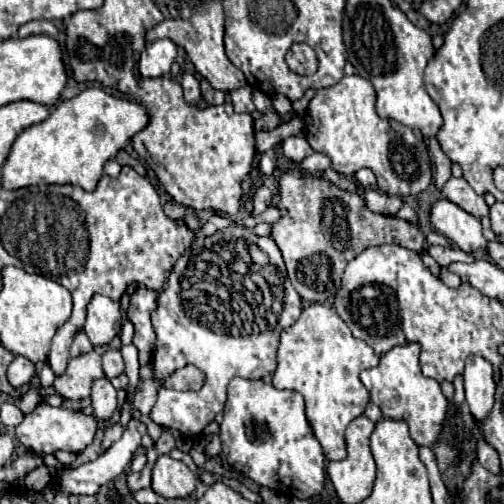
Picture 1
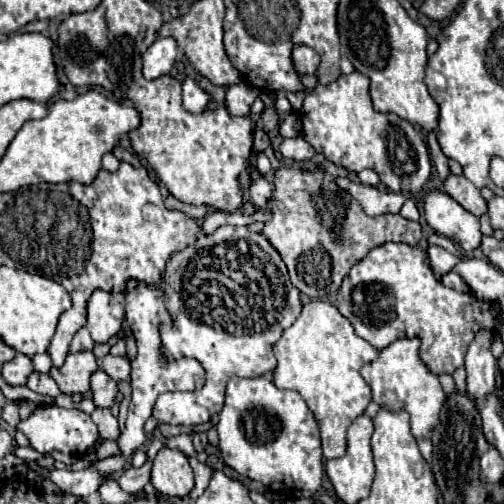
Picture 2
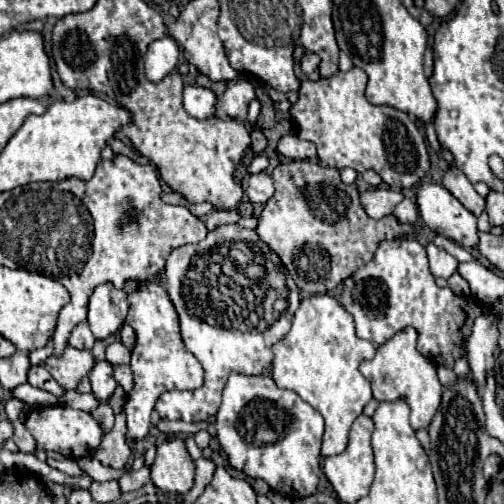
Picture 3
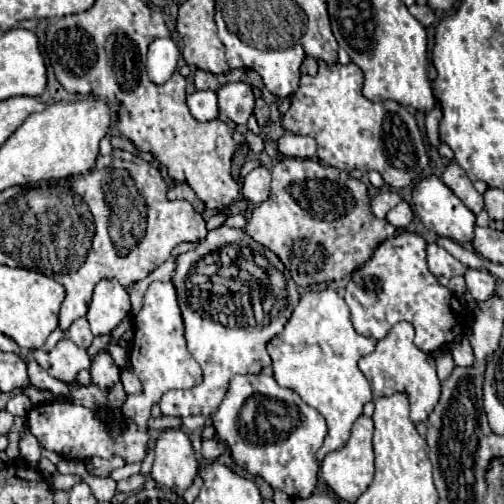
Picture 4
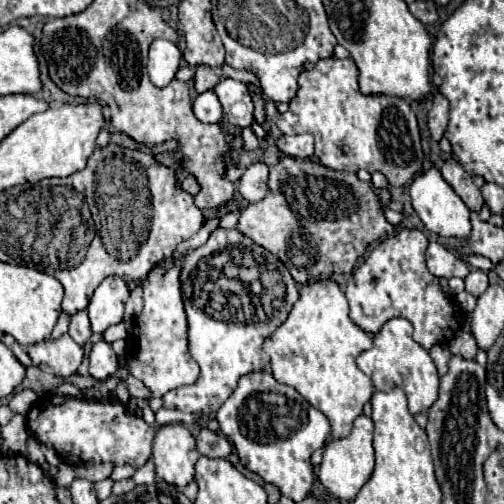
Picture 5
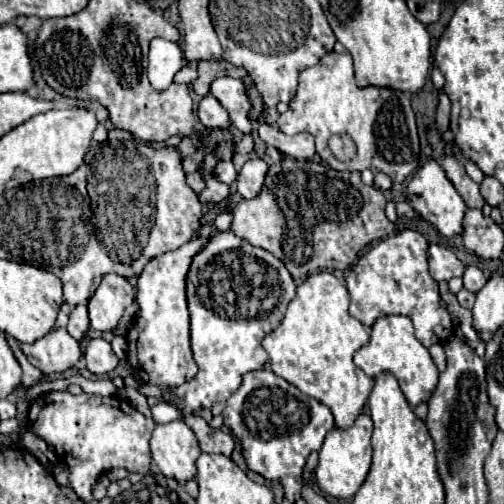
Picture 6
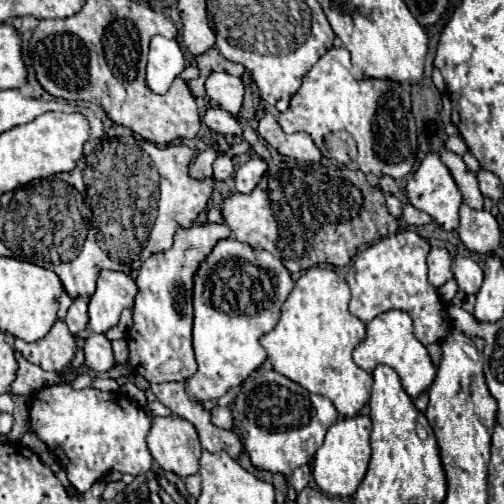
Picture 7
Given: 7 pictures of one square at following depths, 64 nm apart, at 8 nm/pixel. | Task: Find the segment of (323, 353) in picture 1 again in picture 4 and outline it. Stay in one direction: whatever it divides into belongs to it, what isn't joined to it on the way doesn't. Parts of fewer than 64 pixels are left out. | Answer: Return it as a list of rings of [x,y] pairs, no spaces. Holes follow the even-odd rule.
[[[310,290],[300,296],[284,330],[274,336],[266,350],[272,358],[274,380],[300,394],[300,398],[316,408],[328,424],[328,434],[322,448],[316,452],[320,462],[328,452],[338,450],[350,438],[354,420],[362,414],[362,406],[372,400],[370,382],[358,368],[358,360],[372,352],[376,340],[358,334],[350,322],[350,310],[344,298],[332,290]]]

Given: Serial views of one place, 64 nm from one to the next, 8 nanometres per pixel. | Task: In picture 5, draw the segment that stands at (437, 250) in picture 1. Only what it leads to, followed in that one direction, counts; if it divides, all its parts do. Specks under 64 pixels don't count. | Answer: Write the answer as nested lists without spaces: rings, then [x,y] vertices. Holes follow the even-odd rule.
[[[430,242],[426,250],[426,260],[428,260],[428,270],[436,278],[452,278],[452,276],[466,278],[466,274],[470,272],[470,268],[454,252],[450,252],[446,246],[438,242]]]

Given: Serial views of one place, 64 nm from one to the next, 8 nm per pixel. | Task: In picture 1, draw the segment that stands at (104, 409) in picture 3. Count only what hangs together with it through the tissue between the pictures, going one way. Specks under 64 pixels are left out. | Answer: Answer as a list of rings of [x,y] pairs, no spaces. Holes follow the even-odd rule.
[[[98,420],[98,428],[104,430],[104,444],[102,444],[102,450],[106,450],[112,442],[116,442],[122,434],[122,426],[120,424],[110,424],[110,420]]]

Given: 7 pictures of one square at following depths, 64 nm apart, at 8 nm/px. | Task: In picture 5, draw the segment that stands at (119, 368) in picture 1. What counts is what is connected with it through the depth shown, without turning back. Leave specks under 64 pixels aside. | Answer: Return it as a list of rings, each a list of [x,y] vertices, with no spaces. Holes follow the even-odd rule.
[[[128,376],[126,382],[128,382],[128,390],[130,390],[132,396],[136,396],[136,398],[150,398],[148,388],[140,380],[136,380],[134,376]]]

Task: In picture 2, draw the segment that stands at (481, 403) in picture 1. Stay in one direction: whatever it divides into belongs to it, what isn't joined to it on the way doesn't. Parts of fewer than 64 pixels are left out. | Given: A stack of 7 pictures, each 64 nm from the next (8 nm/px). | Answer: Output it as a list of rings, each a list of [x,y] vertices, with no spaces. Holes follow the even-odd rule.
[[[476,332],[476,340],[472,340],[466,352],[466,390],[478,402],[486,398],[488,392],[494,388],[494,372],[496,372],[496,358],[490,352],[494,336],[488,332]]]

